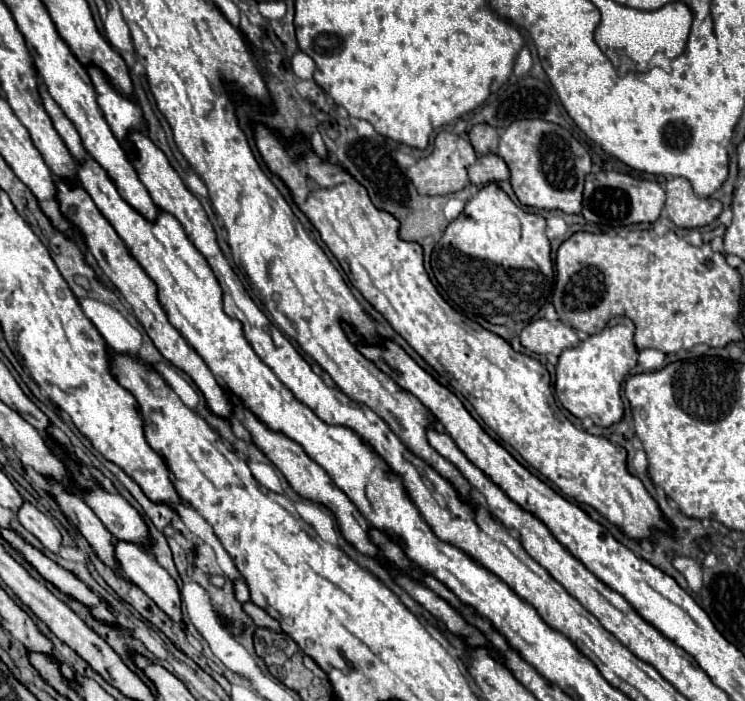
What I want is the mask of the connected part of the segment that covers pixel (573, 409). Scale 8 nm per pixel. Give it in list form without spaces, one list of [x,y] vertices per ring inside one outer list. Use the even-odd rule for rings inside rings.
[[[615,317],[607,327],[573,349],[565,349],[557,363],[555,395],[559,403],[579,419],[593,419],[595,425],[609,427],[623,417],[621,383],[637,365],[637,347],[633,343],[635,325],[629,317]]]

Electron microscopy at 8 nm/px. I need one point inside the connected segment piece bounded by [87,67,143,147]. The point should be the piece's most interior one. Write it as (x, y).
(122, 114)

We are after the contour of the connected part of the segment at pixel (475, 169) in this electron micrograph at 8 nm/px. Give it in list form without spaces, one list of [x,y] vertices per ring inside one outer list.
[[[483,155],[469,167],[469,179],[473,185],[485,185],[493,181],[509,179],[509,169],[499,155]]]

